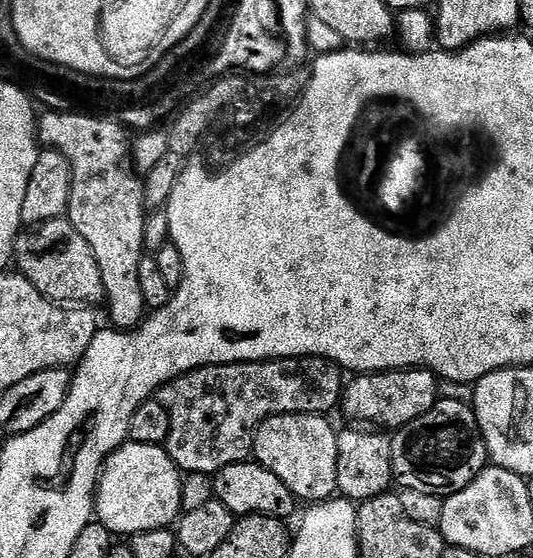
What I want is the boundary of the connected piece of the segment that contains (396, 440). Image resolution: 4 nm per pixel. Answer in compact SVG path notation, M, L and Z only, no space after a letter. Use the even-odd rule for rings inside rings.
M439 398L429 412L400 426L390 439L394 481L404 490L428 493L444 500L450 494L461 492L461 488L468 486L489 462L487 445L479 431L475 411L466 402Z

